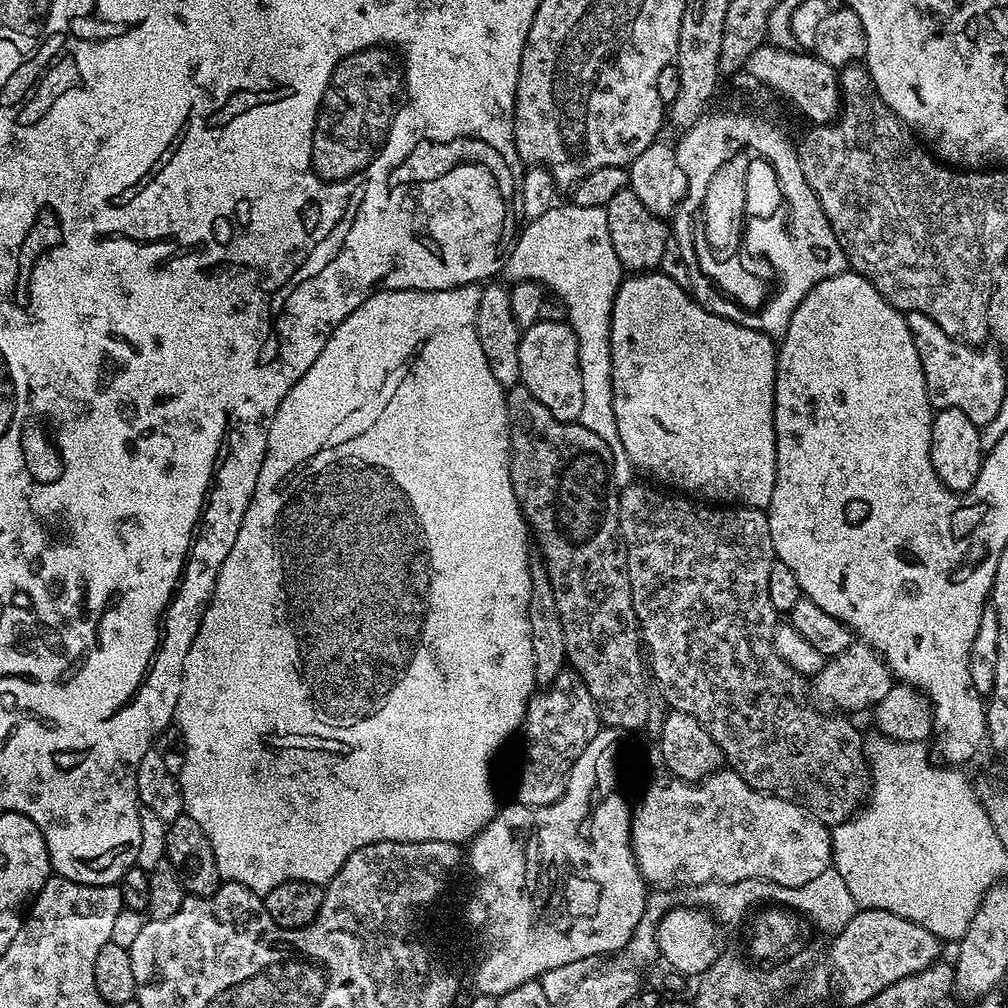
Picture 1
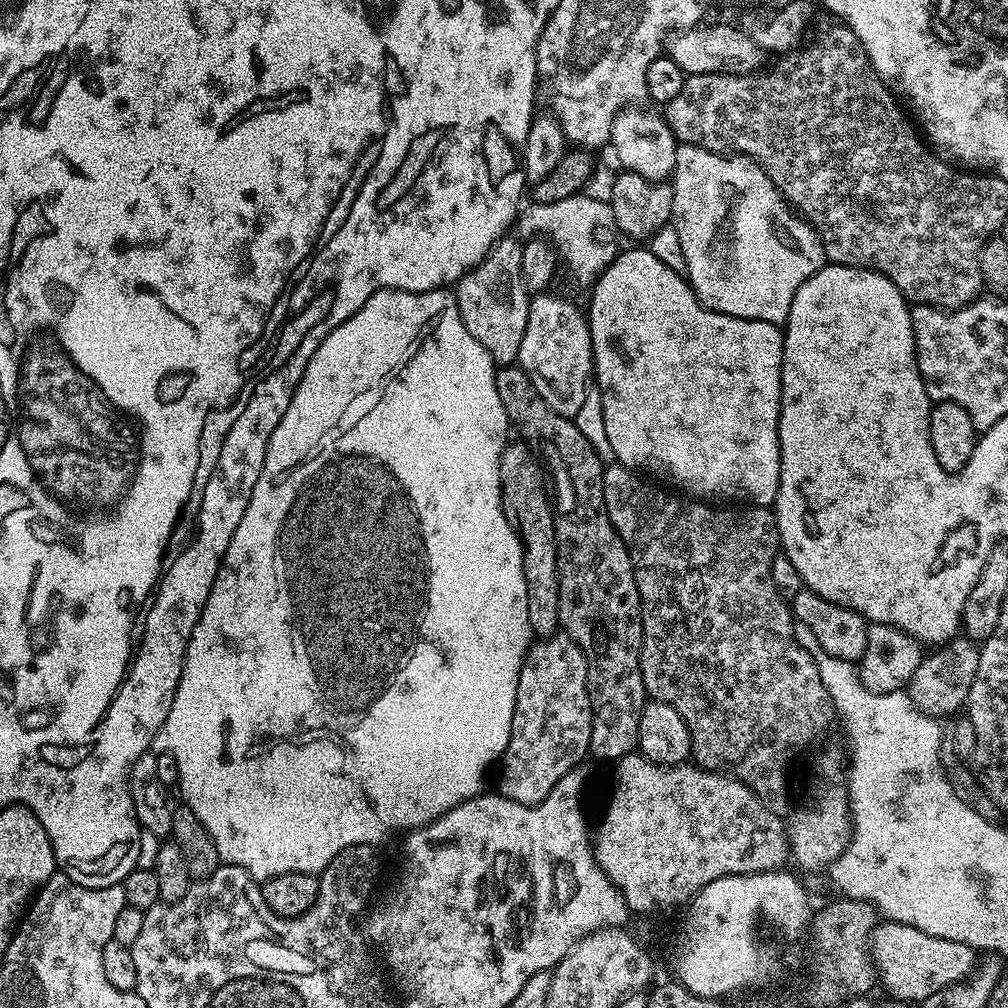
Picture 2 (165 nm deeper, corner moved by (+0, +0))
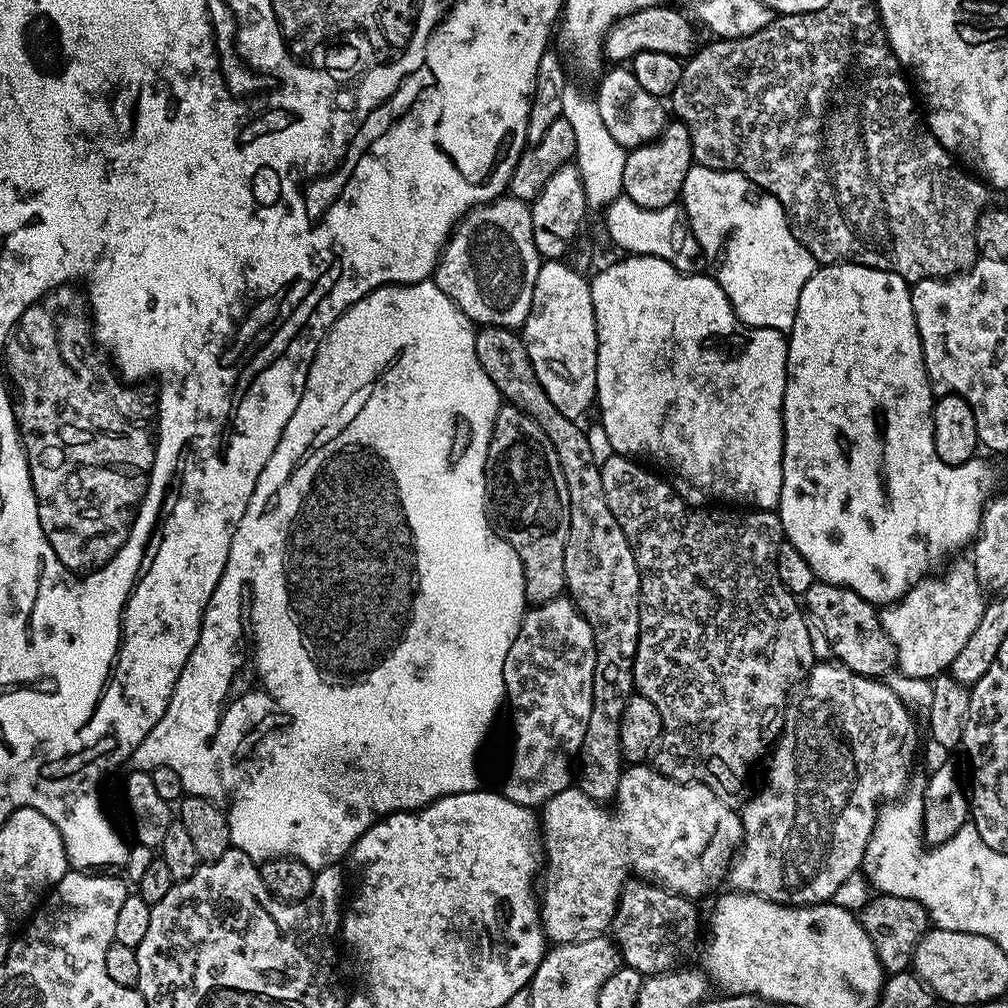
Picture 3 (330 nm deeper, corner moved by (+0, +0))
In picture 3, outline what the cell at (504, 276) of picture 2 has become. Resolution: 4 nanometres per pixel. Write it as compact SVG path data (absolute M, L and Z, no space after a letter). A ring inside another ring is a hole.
M505 194L488 204L479 204L477 208L471 208L460 219L459 224L453 228L448 243L444 245L439 262L436 263L434 284L442 290L446 298L452 300L461 317L467 318L473 325L520 330L530 314L534 282L538 278L541 263L542 257L534 246L531 207L525 201Z

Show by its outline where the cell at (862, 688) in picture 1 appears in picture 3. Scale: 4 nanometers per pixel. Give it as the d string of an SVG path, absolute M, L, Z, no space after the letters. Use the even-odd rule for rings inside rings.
M971 559L955 560L943 569L941 576L929 575L902 599L879 609L882 630L894 642L896 668L901 676L932 680L947 673L970 634L978 629L986 607L986 592L978 582Z

